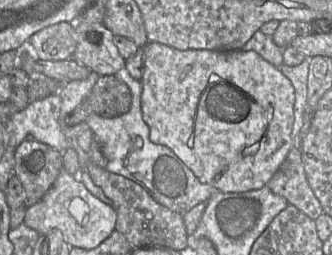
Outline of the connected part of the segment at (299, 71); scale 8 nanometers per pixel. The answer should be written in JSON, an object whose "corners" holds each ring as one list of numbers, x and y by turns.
{"corners":[[306,57,306,59,297,66,282,64,279,67,280,71,291,81,295,90,295,119,291,137,293,146,298,149,300,149,299,132,303,125,303,116,307,107,308,74,311,58,312,57]]}

